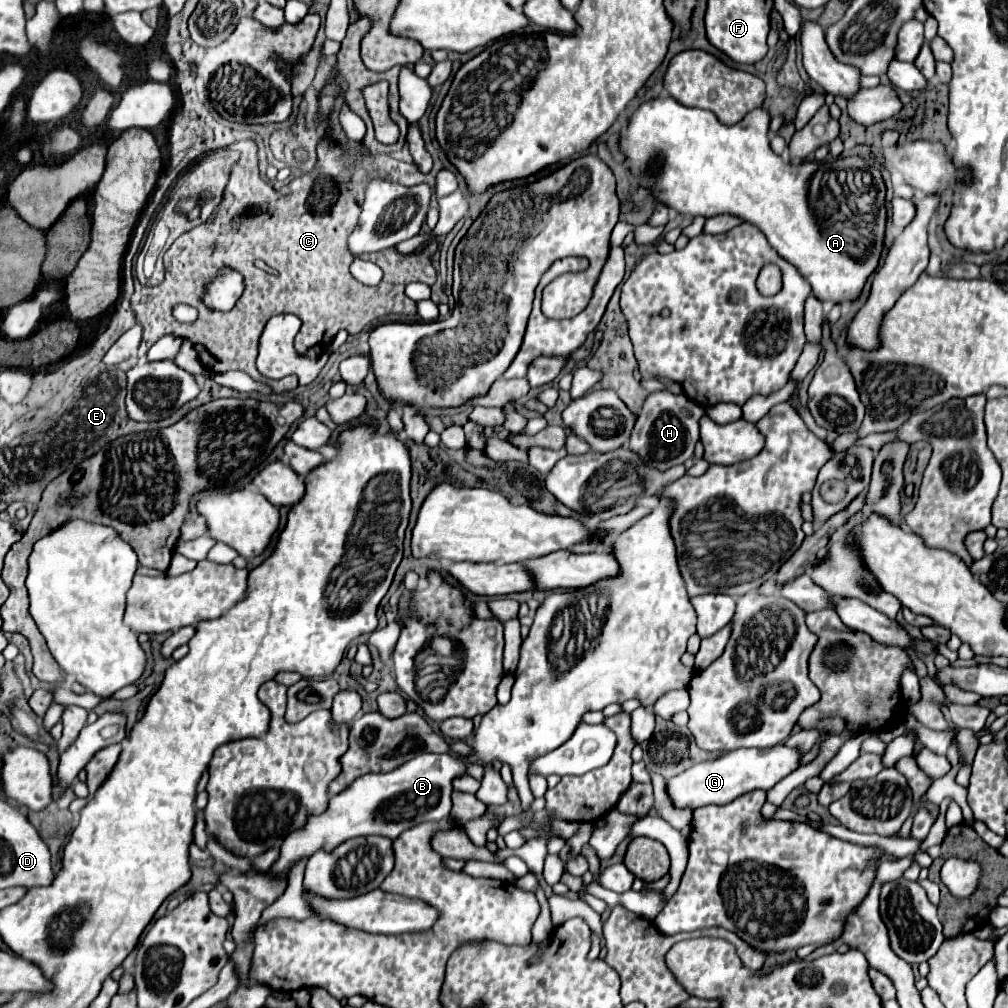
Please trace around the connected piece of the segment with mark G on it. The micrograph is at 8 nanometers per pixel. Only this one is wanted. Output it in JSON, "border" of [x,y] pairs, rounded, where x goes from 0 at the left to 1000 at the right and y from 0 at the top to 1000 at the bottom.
{"border":[[[770,738],[766,742],[734,742],[720,746],[708,754],[692,756],[677,768],[663,774],[663,788],[673,802],[694,802],[700,798],[722,798],[728,792],[746,786],[746,784],[764,784],[778,770],[788,766],[794,760],[796,748],[792,742],[782,742]]]}

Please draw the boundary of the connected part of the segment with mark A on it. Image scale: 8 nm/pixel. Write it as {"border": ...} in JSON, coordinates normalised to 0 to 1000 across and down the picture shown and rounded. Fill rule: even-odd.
{"border":[[[653,95],[653,97],[647,97],[643,101],[639,101],[625,117],[623,117],[623,125],[621,129],[615,133],[613,137],[613,147],[615,151],[619,153],[619,159],[621,159],[621,167],[623,171],[633,179],[633,183],[637,187],[641,187],[649,198],[661,202],[663,206],[669,206],[671,210],[675,212],[687,212],[687,214],[698,214],[698,216],[704,216],[704,214],[710,214],[710,212],[728,212],[732,216],[736,216],[738,220],[744,220],[748,224],[752,224],[758,234],[762,236],[762,240],[766,242],[766,246],[782,260],[786,260],[794,272],[804,280],[806,284],[806,290],[813,296],[813,298],[825,298],[825,300],[837,300],[837,298],[847,298],[851,296],[857,280],[859,280],[859,274],[863,274],[869,264],[871,264],[871,258],[873,258],[873,252],[875,252],[875,240],[877,240],[877,222],[879,222],[879,206],[877,206],[877,183],[873,179],[873,167],[863,163],[861,159],[851,159],[851,157],[839,157],[839,159],[817,159],[817,161],[800,161],[800,163],[794,163],[794,165],[788,165],[788,163],[780,163],[772,153],[766,151],[764,143],[762,143],[762,123],[764,121],[764,113],[760,107],[750,107],[746,111],[742,111],[738,115],[738,119],[734,119],[732,123],[728,125],[718,125],[712,121],[712,117],[702,111],[702,109],[694,109],[694,107],[685,107],[685,105],[677,105],[675,101],[671,101],[667,95]],[[841,169],[861,169],[863,175],[865,175],[865,185],[869,187],[869,198],[867,198],[867,206],[869,210],[863,212],[863,216],[867,220],[855,220],[855,210],[851,208],[851,198],[847,194],[839,194],[837,188],[833,188],[833,173],[835,171],[841,171]]]}

